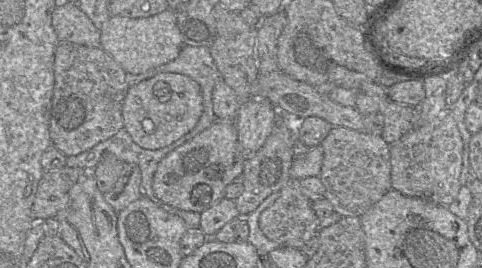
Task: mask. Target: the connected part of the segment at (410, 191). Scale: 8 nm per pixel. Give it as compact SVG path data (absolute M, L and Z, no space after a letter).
M447 105L433 121L411 129L390 144L391 189L409 197L449 206L461 188L462 157L462 138L451 107Z

